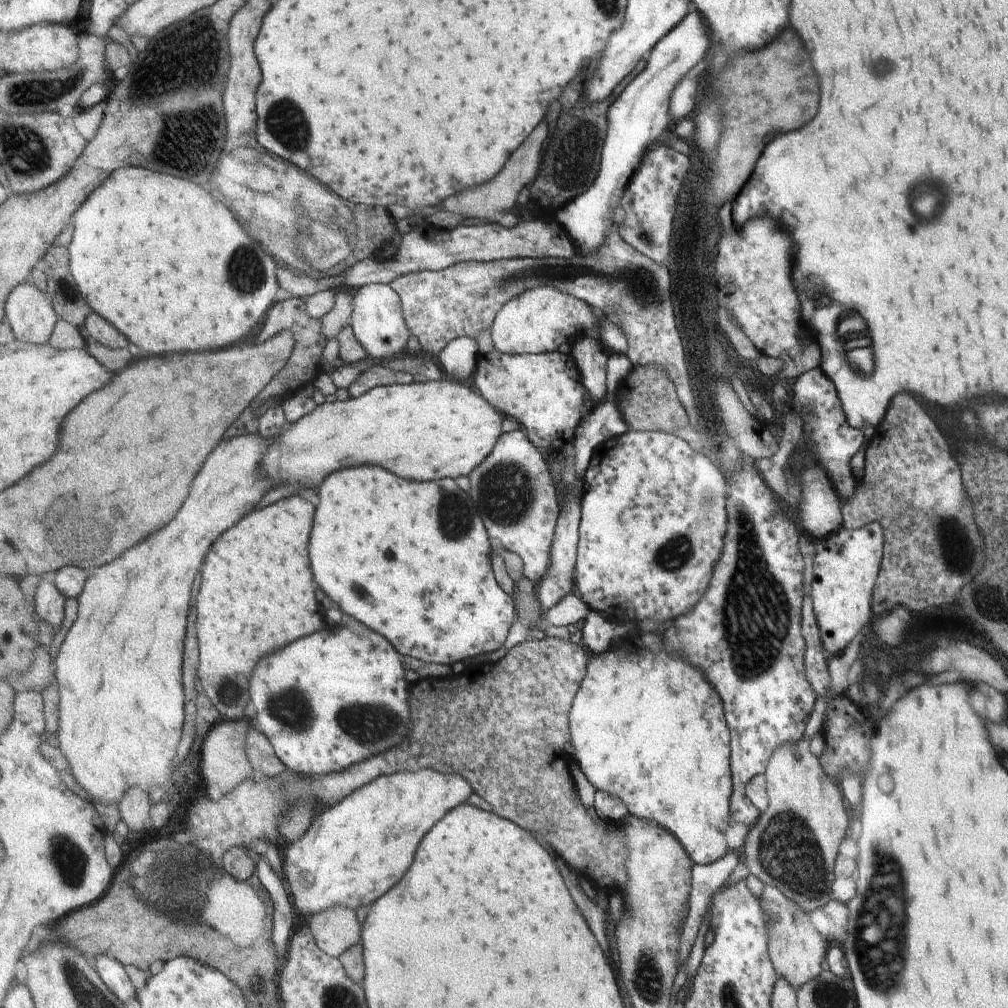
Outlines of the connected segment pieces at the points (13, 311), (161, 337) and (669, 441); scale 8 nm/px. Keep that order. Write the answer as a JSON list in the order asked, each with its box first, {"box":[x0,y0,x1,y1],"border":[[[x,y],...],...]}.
[{"box":[5,282,60,345],"border":[[[31,282],[12,290],[5,309],[15,338],[36,345],[50,342],[60,319],[52,300]]]},{"box":[68,167,280,354],"border":[[[123,167],[109,176],[99,188],[96,188],[87,201],[74,214],[74,233],[68,246],[70,269],[77,281],[81,294],[86,298],[93,312],[99,313],[113,326],[116,326],[133,344],[137,344],[147,354],[169,354],[169,352],[205,352],[243,343],[251,330],[265,318],[265,314],[276,304],[277,290],[280,288],[277,278],[277,262],[255,242],[251,240],[231,210],[215,200],[203,186],[197,186],[187,180],[179,180],[167,174],[159,174],[145,167]]]},{"box":[574,431,725,623],"border":[[[659,431],[629,432],[621,437],[609,439],[602,445],[592,458],[588,472],[583,477],[582,521],[580,524],[580,543],[578,546],[578,561],[574,572],[574,580],[581,598],[596,611],[603,608],[615,608],[625,612],[625,620],[636,623],[643,620],[651,622],[665,622],[675,620],[689,611],[697,604],[701,594],[705,592],[711,568],[719,560],[719,552],[723,546],[723,534],[725,534],[725,478],[721,472],[707,460],[707,455],[697,452],[677,435]]]}]

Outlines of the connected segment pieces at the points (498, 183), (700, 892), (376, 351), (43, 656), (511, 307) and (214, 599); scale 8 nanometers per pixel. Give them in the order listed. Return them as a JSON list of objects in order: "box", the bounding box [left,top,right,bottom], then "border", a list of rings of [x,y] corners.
[{"box":[441,121,550,221],"border":[[[543,121],[529,135],[524,144],[509,157],[505,168],[492,181],[445,199],[441,204],[441,208],[455,214],[462,214],[465,218],[485,218],[488,221],[495,221],[499,213],[513,210],[518,205],[517,196],[519,196],[519,192],[525,187],[529,188],[540,173],[544,161],[543,148],[550,138],[549,126],[547,126],[547,122]]]},{"box":[680,851,742,960],"border":[[[735,851],[724,854],[719,861],[710,865],[693,864],[691,867],[691,892],[689,893],[689,914],[682,930],[680,944],[680,960],[689,958],[689,951],[701,922],[703,914],[707,910],[707,904],[719,890],[724,886],[728,875],[742,861],[742,856]]]},{"box":[351,283,411,358],"border":[[[371,283],[354,290],[355,310],[351,328],[359,342],[368,350],[371,358],[393,358],[407,348],[411,338],[408,323],[405,322],[404,307],[400,294],[390,284]]]},{"box":[9,647,56,693],"border":[[[48,647],[36,650],[36,661],[32,669],[20,679],[10,679],[9,684],[17,693],[44,692],[56,684],[56,666]]]},{"box":[492,287,628,355],"border":[[[539,287],[509,301],[492,326],[494,348],[508,355],[541,354],[559,350],[565,342],[573,346],[587,331],[596,329],[605,351],[627,354],[628,338],[621,327],[612,323],[588,302],[565,294],[555,287]]]},{"box":[196,494,327,721],"border":[[[292,494],[243,517],[237,526],[224,532],[208,552],[196,620],[200,646],[198,678],[225,721],[251,717],[250,680],[261,658],[327,628],[324,608],[315,596],[317,582],[309,552],[315,517],[316,507],[309,500]]]}]

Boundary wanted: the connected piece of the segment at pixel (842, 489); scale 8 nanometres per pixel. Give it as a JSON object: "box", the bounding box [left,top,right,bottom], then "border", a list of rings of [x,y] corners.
{"box":[789,367,865,499],"border":[[[819,367],[800,374],[791,386],[790,395],[791,410],[802,420],[800,441],[789,459],[793,474],[800,476],[804,464],[814,461],[824,470],[839,498],[850,499],[857,485],[850,471],[850,460],[859,452],[861,445],[865,444],[863,433],[848,425],[833,383]]]}

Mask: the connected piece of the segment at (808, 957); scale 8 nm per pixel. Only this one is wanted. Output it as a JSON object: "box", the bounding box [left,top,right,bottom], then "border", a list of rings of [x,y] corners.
{"box":[757,885,830,990],"border":[[[764,885],[757,900],[766,922],[768,957],[772,967],[777,977],[784,978],[789,986],[797,990],[822,971],[819,966],[830,944],[813,928],[809,922],[808,913],[803,912],[797,904],[785,898],[780,890]]]}

